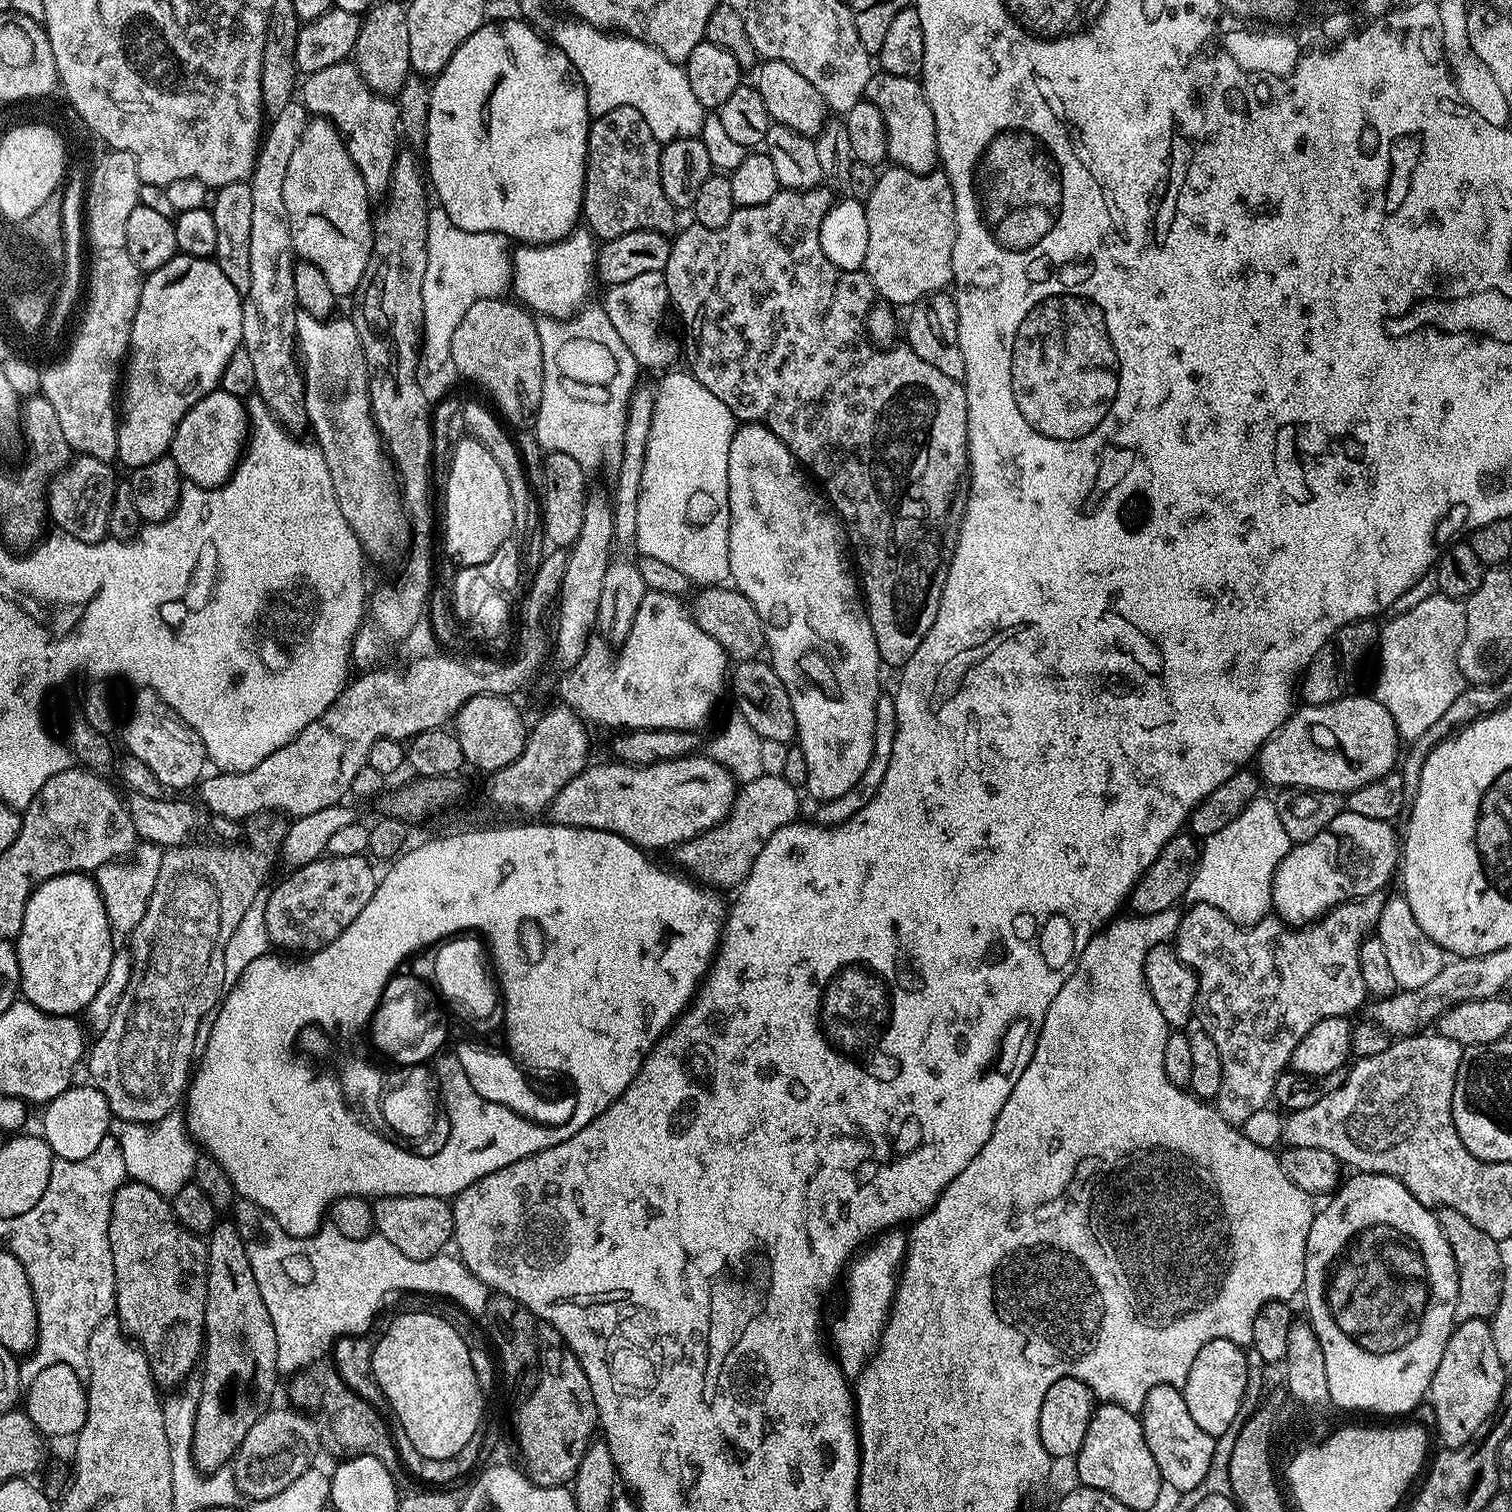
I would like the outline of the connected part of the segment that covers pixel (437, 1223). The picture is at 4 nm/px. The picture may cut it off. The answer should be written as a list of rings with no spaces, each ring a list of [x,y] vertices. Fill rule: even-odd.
[[[378,1196],[372,1200],[372,1209],[378,1235],[386,1238],[390,1246],[398,1246],[406,1258],[428,1260],[431,1256],[441,1255],[447,1244],[449,1247],[452,1240],[452,1206],[443,1196]]]

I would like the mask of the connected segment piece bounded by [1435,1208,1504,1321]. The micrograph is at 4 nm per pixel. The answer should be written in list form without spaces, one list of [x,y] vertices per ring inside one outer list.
[[[1438,1208],[1435,1209],[1435,1214],[1446,1234],[1446,1242],[1450,1242],[1450,1250],[1454,1254],[1454,1262],[1458,1270],[1457,1321],[1488,1320],[1498,1310],[1504,1285],[1499,1243],[1494,1238],[1490,1238],[1486,1230],[1478,1230],[1478,1226],[1474,1226],[1474,1222],[1466,1218],[1466,1214],[1458,1214],[1458,1210]]]

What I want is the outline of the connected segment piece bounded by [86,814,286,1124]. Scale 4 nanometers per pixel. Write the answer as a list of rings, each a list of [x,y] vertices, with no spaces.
[[[261,814],[249,819],[246,827],[248,827],[248,840],[252,843],[252,848],[256,852],[243,852],[240,848],[208,848],[205,852],[191,852],[191,847],[188,846],[170,848],[164,852],[162,866],[158,870],[158,882],[154,882],[154,890],[148,899],[146,914],[142,914],[142,922],[138,922],[138,926],[130,933],[130,940],[132,940],[132,945],[130,945],[132,953],[130,982],[126,986],[118,1006],[114,1009],[114,1016],[110,1019],[110,1024],[104,1032],[99,1033],[95,1037],[96,1045],[93,1048],[91,1045],[90,1051],[86,1056],[86,1068],[88,1064],[88,1072],[92,1075],[92,1078],[90,1078],[91,1083],[105,1094],[106,1101],[109,1102],[109,1108],[115,1119],[138,1122],[139,1124],[156,1124],[162,1118],[166,1118],[168,1112],[179,1109],[185,1099],[186,1089],[190,1083],[190,1073],[194,1068],[194,1057],[198,1052],[196,1035],[200,1032],[200,1023],[203,1022],[204,1015],[211,1010],[212,1004],[214,1008],[222,1000],[222,989],[225,987],[224,955],[226,954],[226,942],[230,942],[230,934],[234,934],[234,929],[237,928],[238,922],[242,922],[242,914],[246,914],[246,909],[250,907],[250,902],[254,902],[254,898],[261,895],[263,888],[260,887],[264,884],[264,875],[267,874],[268,863],[272,860],[272,856],[268,851],[271,848],[273,850],[279,849],[281,842],[284,841],[286,831],[285,821],[276,814]]]

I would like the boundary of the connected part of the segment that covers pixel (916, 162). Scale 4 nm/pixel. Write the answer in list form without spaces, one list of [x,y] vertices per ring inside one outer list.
[[[883,70],[873,71],[870,82],[866,82],[864,99],[878,106],[882,122],[886,122],[888,160],[895,167],[905,168],[914,174],[926,174],[937,167],[934,110],[930,110],[924,85],[919,79],[902,78]]]

